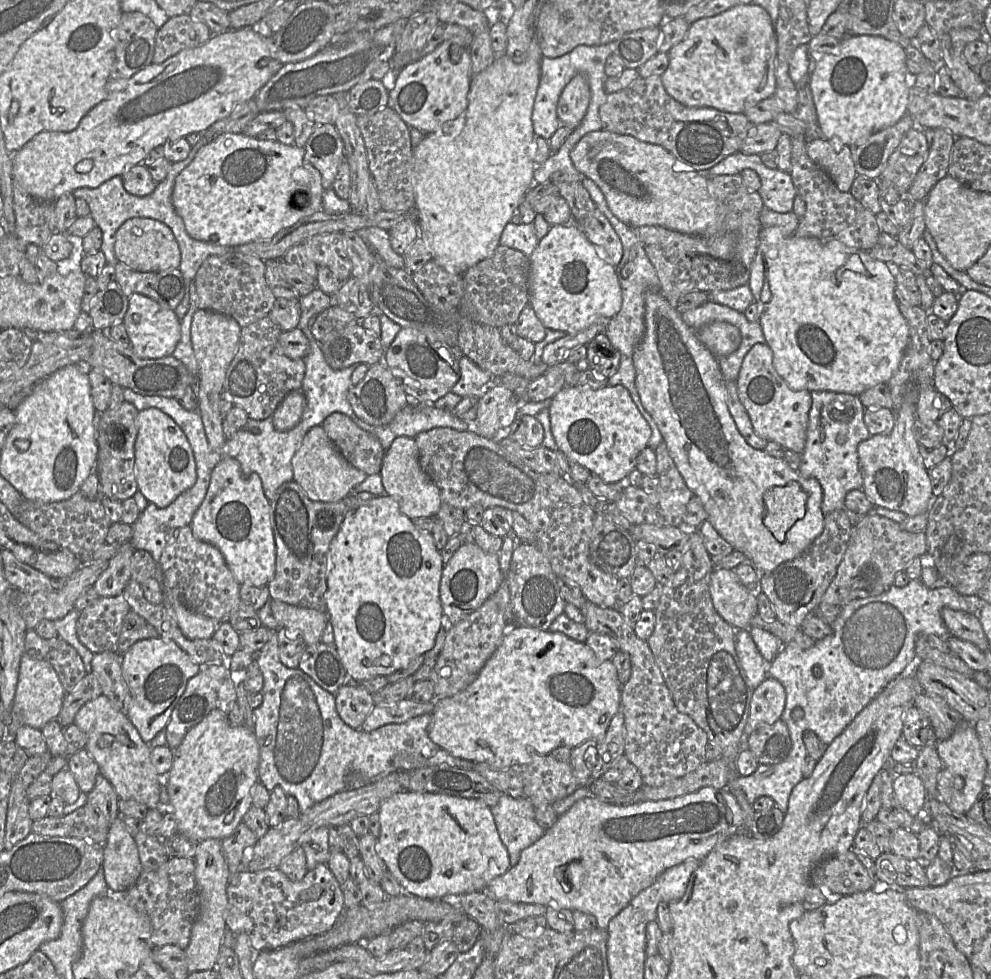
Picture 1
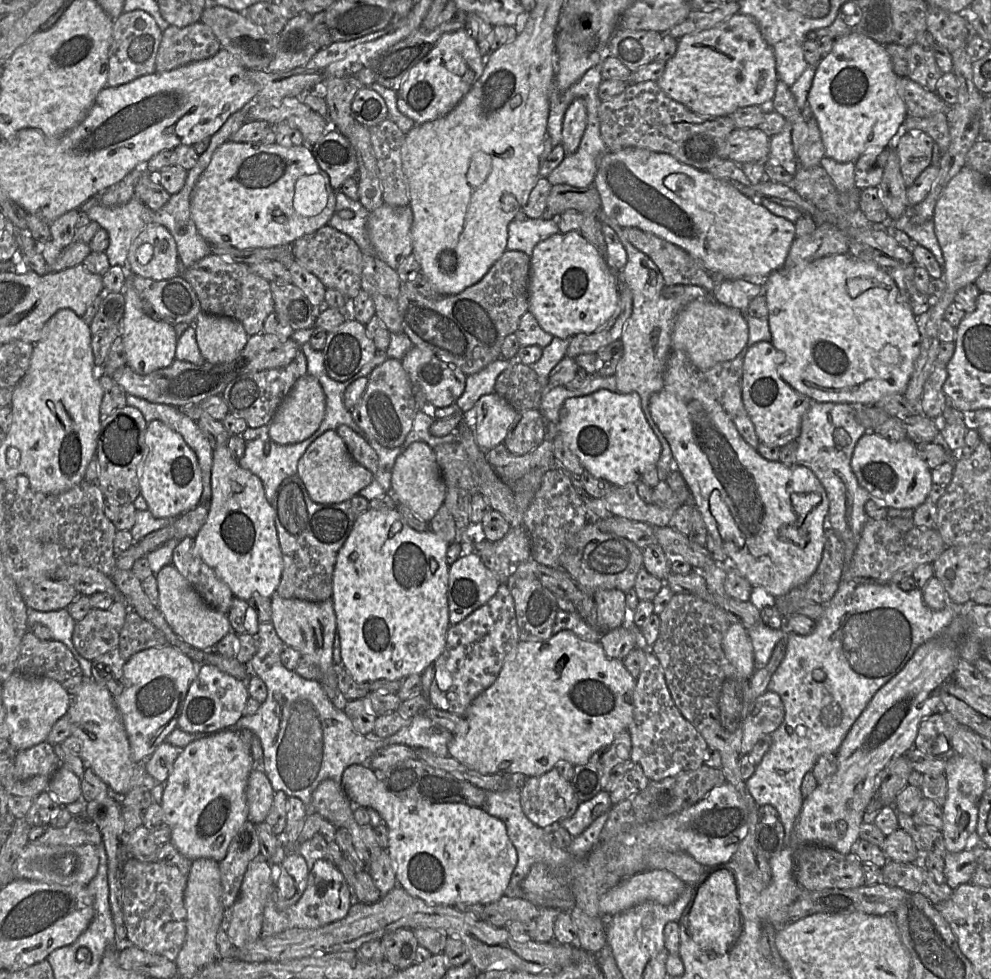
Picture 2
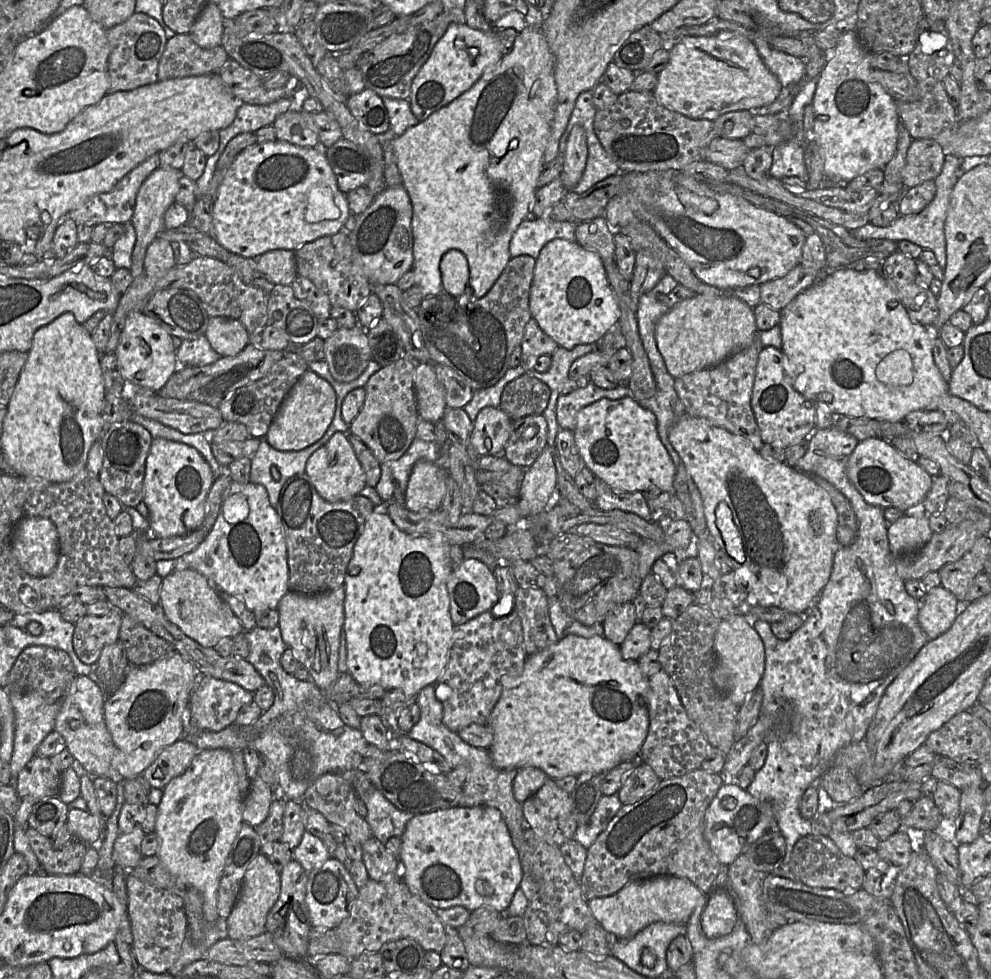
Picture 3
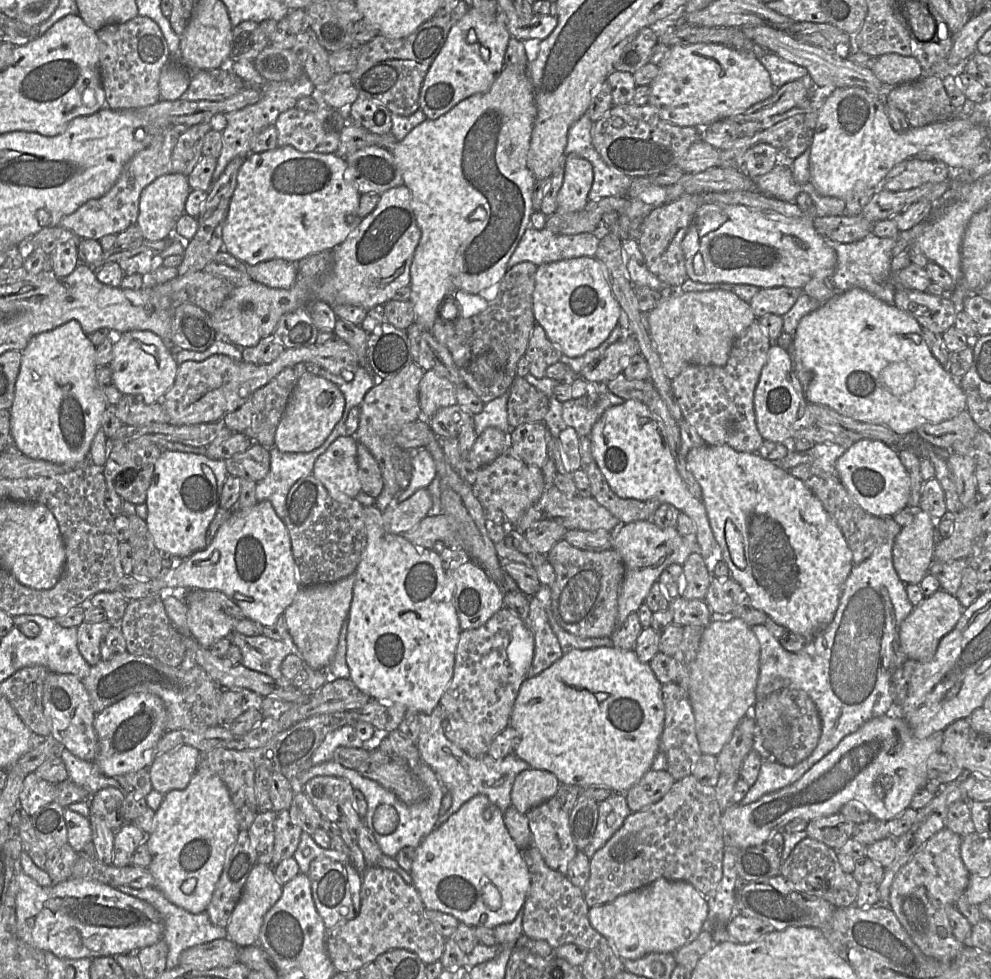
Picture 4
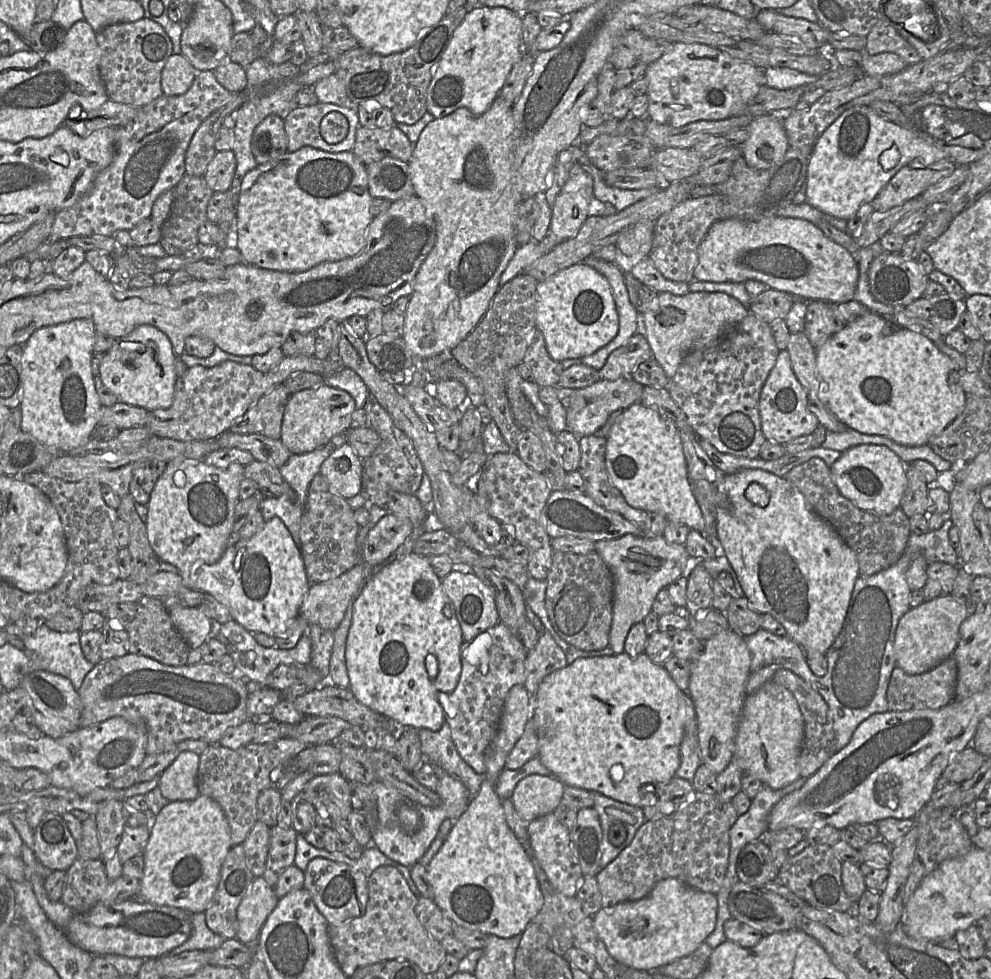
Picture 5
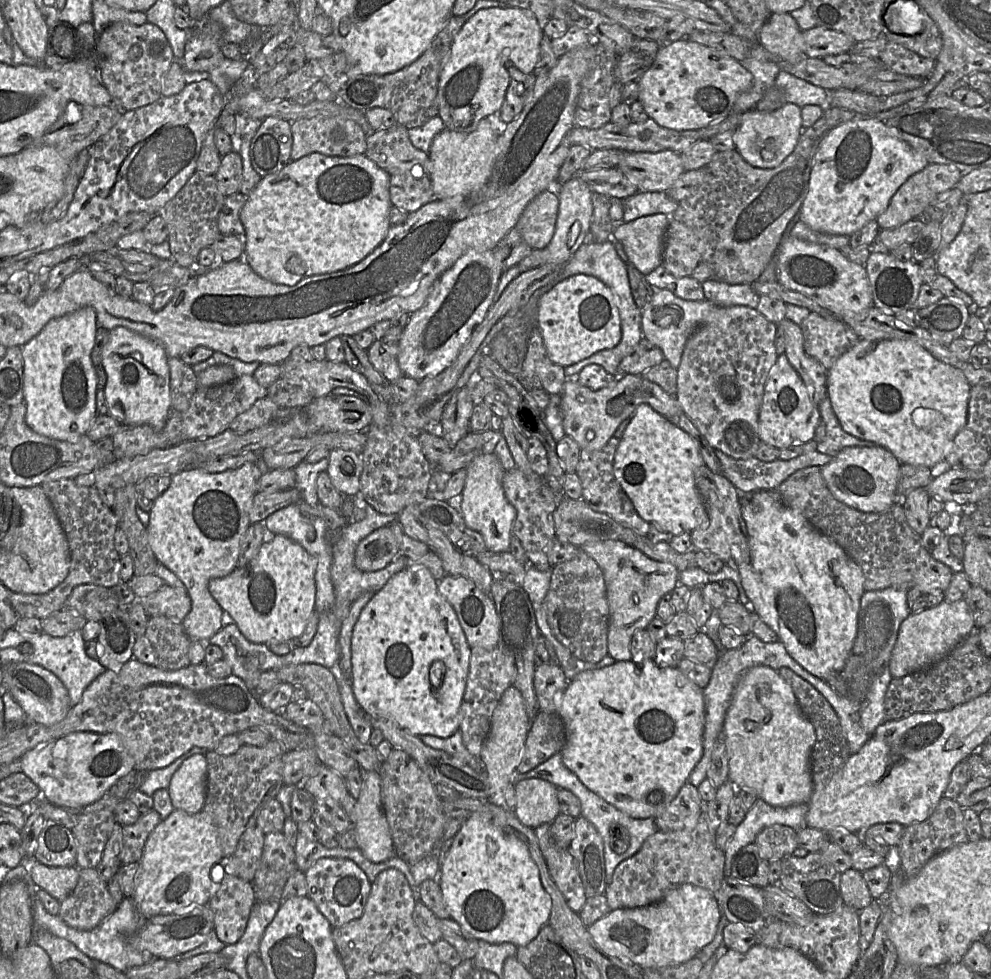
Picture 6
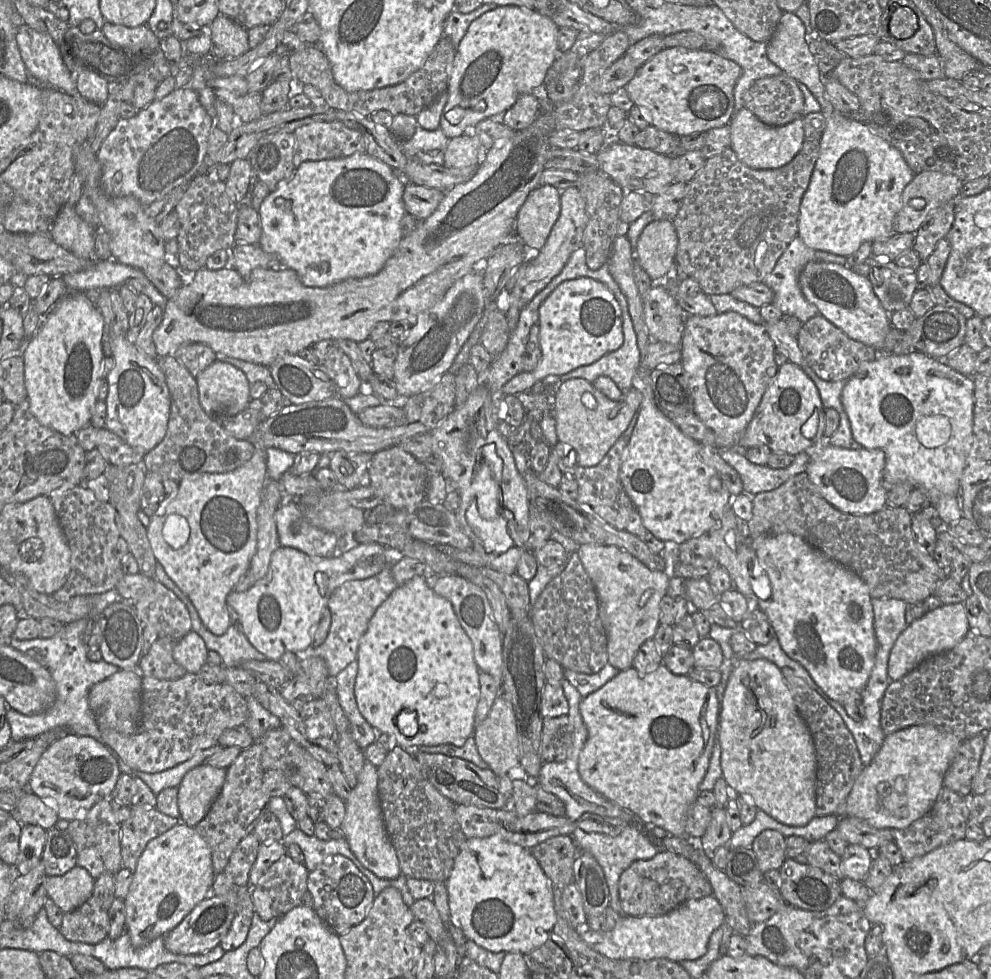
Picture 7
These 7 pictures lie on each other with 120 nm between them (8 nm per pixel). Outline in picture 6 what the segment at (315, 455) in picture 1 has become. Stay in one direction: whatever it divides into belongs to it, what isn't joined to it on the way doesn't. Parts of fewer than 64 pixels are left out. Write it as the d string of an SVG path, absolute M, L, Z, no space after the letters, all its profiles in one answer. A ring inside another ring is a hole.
M334 449L329 453L326 472L334 487L345 497L358 497L363 472L362 453L353 450Z

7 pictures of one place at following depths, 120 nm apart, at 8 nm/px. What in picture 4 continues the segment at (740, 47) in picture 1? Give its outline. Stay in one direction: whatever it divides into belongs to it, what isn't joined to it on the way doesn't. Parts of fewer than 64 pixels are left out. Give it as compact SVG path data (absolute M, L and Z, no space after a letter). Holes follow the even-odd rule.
M722 44L673 45L658 66L659 73L649 85L651 93L648 104L658 110L661 119L676 126L703 129L717 120L730 117L735 111L744 111L764 101L776 91L768 71L754 54Z

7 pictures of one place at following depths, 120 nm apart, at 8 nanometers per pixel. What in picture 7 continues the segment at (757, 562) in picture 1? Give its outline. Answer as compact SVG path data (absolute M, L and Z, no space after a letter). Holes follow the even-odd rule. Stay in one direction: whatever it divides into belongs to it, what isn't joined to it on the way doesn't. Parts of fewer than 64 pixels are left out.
M792 533L757 537L752 541L752 547L755 550L757 559L764 571L764 574L767 575L771 586L770 597L767 599L758 599L758 608L767 615L776 632L783 651L791 659L799 662L808 671L815 683L819 685L831 699L835 700L839 704L844 705L845 700L850 694L860 695L861 690L866 685L873 669L877 650L877 641L874 631L874 613L871 603L872 597L870 596L867 584L855 571L829 558L823 552L808 544L804 539Z

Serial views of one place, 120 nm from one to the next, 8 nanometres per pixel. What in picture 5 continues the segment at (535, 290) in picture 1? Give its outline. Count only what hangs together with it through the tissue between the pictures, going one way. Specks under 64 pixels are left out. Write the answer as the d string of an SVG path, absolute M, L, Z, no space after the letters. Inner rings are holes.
M583 263L574 264L538 282L535 297L535 327L541 331L548 353L556 361L582 358L595 353L614 339L619 328L611 286L603 275Z

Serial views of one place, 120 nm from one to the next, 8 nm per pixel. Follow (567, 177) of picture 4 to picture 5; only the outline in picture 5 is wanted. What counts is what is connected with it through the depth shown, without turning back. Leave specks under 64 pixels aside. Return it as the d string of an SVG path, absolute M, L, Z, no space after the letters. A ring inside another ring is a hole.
M574 164L552 207L551 234L562 241L575 236L589 217L592 196L592 176L580 164Z

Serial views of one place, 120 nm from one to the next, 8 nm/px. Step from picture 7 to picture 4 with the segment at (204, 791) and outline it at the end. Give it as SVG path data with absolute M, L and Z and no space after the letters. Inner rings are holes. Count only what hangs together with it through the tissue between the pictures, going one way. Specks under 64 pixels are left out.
M189 745L177 746L156 755L148 767L154 790L162 795L185 789L197 770L199 751Z

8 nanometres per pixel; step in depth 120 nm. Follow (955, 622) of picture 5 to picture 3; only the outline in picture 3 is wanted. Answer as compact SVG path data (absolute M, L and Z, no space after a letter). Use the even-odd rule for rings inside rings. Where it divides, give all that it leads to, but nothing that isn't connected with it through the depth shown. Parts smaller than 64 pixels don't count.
M941 585L927 592L921 601L918 622L929 640L945 633L957 618L956 597Z

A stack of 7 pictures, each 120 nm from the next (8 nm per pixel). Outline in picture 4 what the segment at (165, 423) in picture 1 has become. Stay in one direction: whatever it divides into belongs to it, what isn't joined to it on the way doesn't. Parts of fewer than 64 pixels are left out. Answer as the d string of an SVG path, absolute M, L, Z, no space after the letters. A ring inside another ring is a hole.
M162 450L146 493L145 522L155 547L164 557L184 559L207 547L207 529L219 508L227 476L223 460L212 460L203 454Z

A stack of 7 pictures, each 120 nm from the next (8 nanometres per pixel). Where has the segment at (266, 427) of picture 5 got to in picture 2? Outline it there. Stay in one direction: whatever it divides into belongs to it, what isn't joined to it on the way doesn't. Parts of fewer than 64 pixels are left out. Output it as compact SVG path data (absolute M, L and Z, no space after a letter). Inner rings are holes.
M300 350L286 366L244 373L231 381L222 393L229 413L243 418L248 427L257 428L268 425L282 400L289 393L295 382L307 374L307 361Z

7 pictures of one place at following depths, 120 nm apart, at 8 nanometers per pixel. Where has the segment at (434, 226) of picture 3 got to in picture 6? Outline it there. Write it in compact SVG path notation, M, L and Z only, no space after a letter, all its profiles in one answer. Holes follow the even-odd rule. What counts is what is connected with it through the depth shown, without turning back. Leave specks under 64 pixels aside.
M483 118L472 132L444 129L435 136L428 156L430 160L429 179L436 198L469 195L480 189L492 173L497 156L498 138L499 135L487 118ZM469 250L438 277L425 304L410 314L409 322L398 342L398 363L404 376L421 381L438 375L453 364L475 327L483 321L492 306L501 275L502 270L495 260L493 251Z

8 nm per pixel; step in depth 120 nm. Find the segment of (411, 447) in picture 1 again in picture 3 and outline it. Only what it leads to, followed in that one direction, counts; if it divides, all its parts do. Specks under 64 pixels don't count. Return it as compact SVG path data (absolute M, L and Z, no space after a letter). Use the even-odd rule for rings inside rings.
M417 462L405 491L405 506L412 512L436 511L446 492L447 471L435 462Z

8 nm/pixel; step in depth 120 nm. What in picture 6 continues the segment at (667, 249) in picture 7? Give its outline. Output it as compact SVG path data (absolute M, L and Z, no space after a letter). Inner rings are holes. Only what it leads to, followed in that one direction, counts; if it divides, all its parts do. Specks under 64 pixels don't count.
M663 213L647 215L614 228L614 239L621 243L628 261L643 275L662 265L670 217Z

